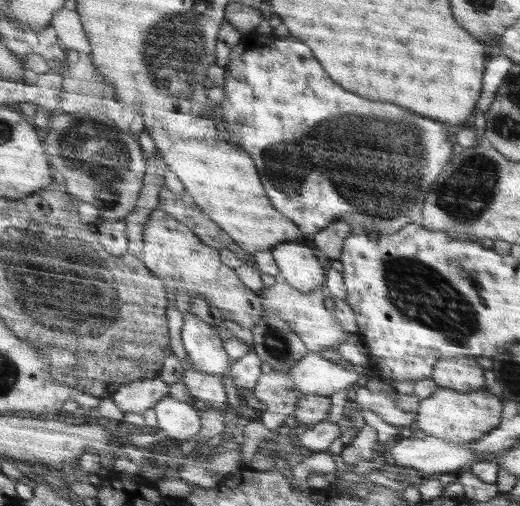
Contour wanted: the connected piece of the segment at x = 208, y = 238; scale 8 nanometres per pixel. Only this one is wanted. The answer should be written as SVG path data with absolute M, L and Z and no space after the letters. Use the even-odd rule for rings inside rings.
M162 185L159 192L159 207L178 219L184 226L190 227L208 246L216 248L216 250L228 248L244 262L244 266L256 267L254 254L240 248L239 243L227 231L218 226L212 217L208 217L208 214L196 205L188 193L176 195Z

